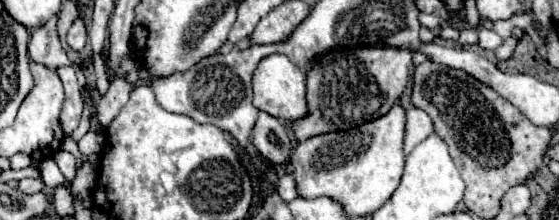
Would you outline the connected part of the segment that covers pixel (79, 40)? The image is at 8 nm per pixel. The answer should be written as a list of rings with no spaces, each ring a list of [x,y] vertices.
[[[78,17],[74,23],[72,23],[72,27],[70,27],[70,31],[68,31],[68,35],[66,35],[66,43],[68,43],[68,47],[72,47],[74,51],[82,51],[84,49],[84,45],[86,45],[86,23],[84,23],[84,19],[82,17]]]

